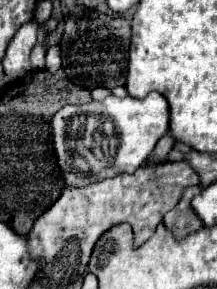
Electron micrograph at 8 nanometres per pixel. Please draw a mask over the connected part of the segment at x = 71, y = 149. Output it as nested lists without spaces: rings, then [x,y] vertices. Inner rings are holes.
[[[152,92],[142,100],[108,96],[102,102],[64,106],[52,116],[54,150],[66,186],[90,186],[122,172],[140,168],[154,150],[160,136],[168,132],[168,102]],[[88,178],[88,182],[80,182]]]

